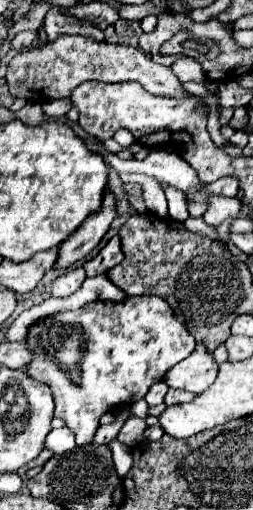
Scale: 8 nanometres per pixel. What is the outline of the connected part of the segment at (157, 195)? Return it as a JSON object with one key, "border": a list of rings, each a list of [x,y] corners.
{"border":[[[119,173],[121,180],[125,183],[140,183],[143,189],[143,198],[147,210],[159,218],[166,218],[168,215],[168,204],[166,196],[160,183],[153,177],[137,173]]]}

